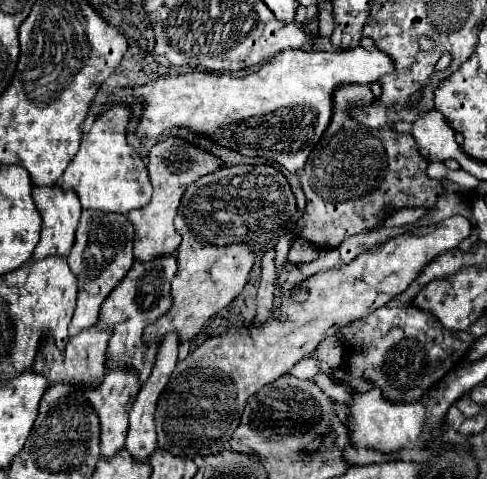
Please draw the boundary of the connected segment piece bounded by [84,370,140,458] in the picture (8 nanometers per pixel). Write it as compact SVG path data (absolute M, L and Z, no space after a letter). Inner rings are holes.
M114 370L114 374L104 376L102 386L98 386L98 390L90 390L84 394L88 404L94 408L94 412L100 418L100 456L108 458L108 456L118 454L124 448L124 438L128 430L128 412L130 412L130 406L134 404L138 390L140 386L134 374L118 374Z

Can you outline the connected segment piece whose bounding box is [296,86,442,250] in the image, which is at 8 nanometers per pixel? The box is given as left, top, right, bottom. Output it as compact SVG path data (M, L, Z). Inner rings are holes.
M368 86L338 88L338 94L334 94L334 118L300 174L300 186L306 194L308 204L304 216L298 220L296 236L316 244L322 250L334 250L344 238L382 226L386 218L402 208L430 208L442 194L440 182L428 178L428 164L418 154L412 134L394 132L392 124L386 124L382 128L368 128L350 116L350 108L370 106L374 102L376 96Z

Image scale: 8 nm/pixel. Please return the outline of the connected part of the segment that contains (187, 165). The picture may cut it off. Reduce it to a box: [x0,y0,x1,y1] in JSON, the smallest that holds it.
[128,136,220,262]

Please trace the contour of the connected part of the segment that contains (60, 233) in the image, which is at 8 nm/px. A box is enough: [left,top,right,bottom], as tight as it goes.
[32,186,82,258]

